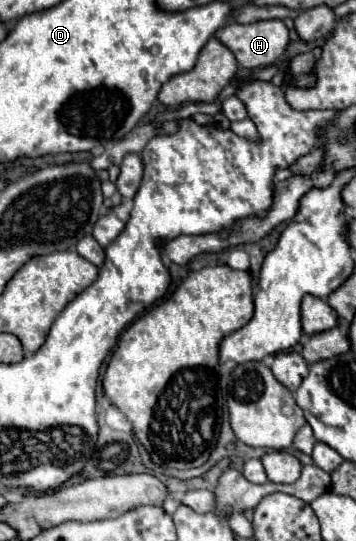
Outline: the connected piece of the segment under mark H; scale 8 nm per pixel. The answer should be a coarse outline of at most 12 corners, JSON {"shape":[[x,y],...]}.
{"shape":[[281,20],[229,22],[215,38],[241,68],[283,60],[289,30]]}

